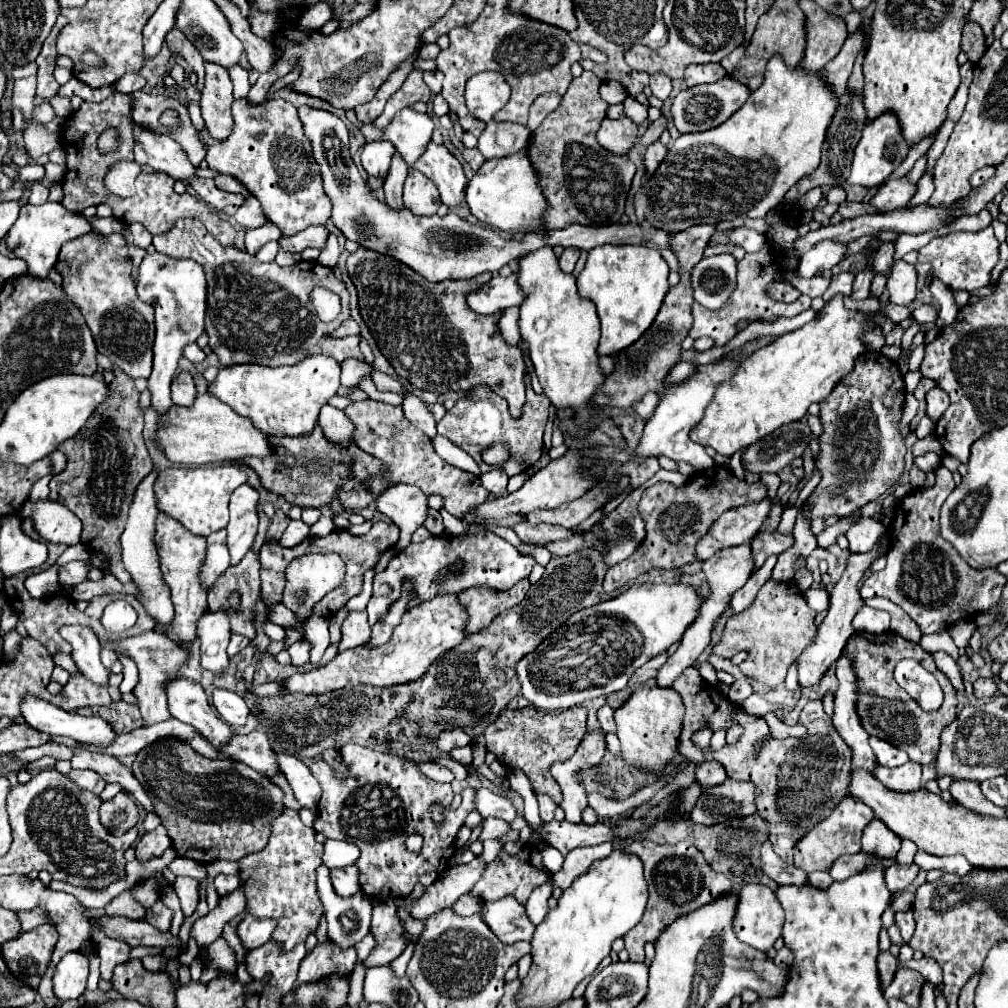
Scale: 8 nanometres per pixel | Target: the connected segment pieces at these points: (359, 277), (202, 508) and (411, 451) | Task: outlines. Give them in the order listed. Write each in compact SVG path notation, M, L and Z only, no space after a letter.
M365 247L349 255L347 269L359 293L361 315L381 353L401 379L437 395L469 391L473 385L487 383L509 403L513 417L523 415L525 363L521 349L509 347L499 337L497 321L501 313L485 317L465 305L465 293L489 281L491 273L461 281L429 283L405 263Z
M235 465L165 469L155 481L155 493L161 511L189 527L191 533L207 537L229 523L229 497L243 483L247 483L247 473Z
M363 401L349 405L345 413L357 427L357 445L381 461L381 477L389 483L409 483L417 485L425 495L441 495L445 501L443 507L461 519L473 505L487 501L489 491L481 485L479 477L443 461L435 453L431 439L405 419L401 407L385 405L379 401Z

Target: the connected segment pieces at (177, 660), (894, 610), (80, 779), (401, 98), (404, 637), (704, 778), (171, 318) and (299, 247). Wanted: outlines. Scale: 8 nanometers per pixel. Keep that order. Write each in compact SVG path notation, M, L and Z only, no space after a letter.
M149 631L143 635L135 635L135 637L127 637L117 641L117 649L119 653L127 653L135 659L137 667L139 667L139 675L141 675L141 689L135 689L133 693L139 699L139 709L143 715L143 725L155 725L159 721L165 721L171 717L169 709L167 709L167 701L165 701L165 693L161 689L163 681L165 681L165 673L177 673L179 667L189 659L191 651L187 647L179 647L177 643L173 643L167 637L161 637L161 633L157 631Z
M867 599L865 601L869 607L877 607L877 609L883 609L883 611L887 611L889 615L891 615L891 631L895 631L897 635L901 635L901 637L905 637L905 639L909 639L909 641L915 641L915 643L919 643L921 641L921 637L923 637L923 633L921 633L921 627L917 627L913 621L911 621L911 617L899 607L899 605L895 605L895 603L891 603L889 599Z
M71 769L69 773L67 773L67 777L71 777L79 787L83 787L83 789L87 789L87 791L93 791L93 793L101 793L103 789L105 789L105 781L97 775L97 773L93 773L93 771L77 771L77 769Z
M411 71L409 77L405 79L403 87L401 87L393 97L389 97L389 101L387 101L387 105L385 105L385 111L383 111L383 113L377 117L377 121L373 121L371 125L377 127L377 129L385 129L385 127L391 123L391 119L393 119L393 115L395 115L397 111L409 107L409 105L415 103L415 101L427 103L429 97L431 97L431 91L429 91L429 87L423 83L423 73L421 73L421 71Z
M443 593L429 601L423 601L421 605L415 605L403 615L403 621L397 625L393 637L381 645L381 647L357 647L351 651L341 653L341 661L333 659L325 667L317 667L309 673L295 673L289 677L289 691L301 691L301 693L325 693L333 689L341 689L347 685L397 685L405 683L409 679L421 677L429 665L445 651L453 649L465 639L465 625L467 625L469 613L465 605L459 601L457 593Z
M705 761L697 767L697 783L707 789L707 787L715 787L721 785L727 779L727 773L723 769L721 763L717 761Z
M165 253L145 255L139 267L139 283L137 283L139 299L155 309L155 345L153 345L153 373L147 379L151 391L151 407L157 413L157 421L161 421L171 407L175 407L171 399L171 381L179 367L179 359L183 357L183 349L195 343L205 333L205 315L207 315L207 279L205 269L193 259L173 259Z
M309 227L309 229L305 229L293 237L281 237L279 245L285 251L293 251L293 253L301 253L307 247L317 247L323 251L327 237L329 237L329 231L325 227Z

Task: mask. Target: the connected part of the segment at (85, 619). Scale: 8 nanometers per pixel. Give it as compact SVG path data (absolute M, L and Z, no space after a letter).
M39 567L39 569L33 569L33 571L29 569L29 571L25 571L25 573L19 573L17 577L5 579L7 601L11 601L13 609L19 609L19 621L27 627L29 637L37 639L51 655L55 655L55 653L59 652L71 653L72 648L70 644L60 638L60 635L58 634L59 625L79 623L79 625L91 627L91 629L95 631L95 635L97 635L97 639L99 639L99 643L101 643L103 649L113 649L113 647L115 647L117 637L109 635L109 633L101 627L101 615L103 615L103 609L115 599L113 595L103 595L103 597L91 599L91 603L89 603L89 607L87 607L85 611L79 611L79 609L75 607L73 599L71 599L65 591L59 591L59 593L55 593L55 595L51 595L51 597L45 597L45 599L33 599L33 597L27 593L27 589L23 587L23 581L25 581L27 575L31 575L31 573L35 573L35 571L41 571L41 567Z

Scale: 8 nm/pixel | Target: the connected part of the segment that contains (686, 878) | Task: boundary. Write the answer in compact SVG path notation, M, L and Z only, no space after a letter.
M637 839L629 847L625 847L627 853L637 853L641 861L645 863L645 881L649 883L649 903L641 917L641 921L623 937L625 949L629 951L629 961L637 963L645 959L643 945L647 941L655 943L657 935L669 921L675 921L679 915L685 915L687 911L693 911L693 907L705 905L713 901L715 895L727 893L733 887L733 881L725 875L715 873L709 863L705 861L703 853L691 845L689 841L681 841L677 845L657 845L649 839Z

